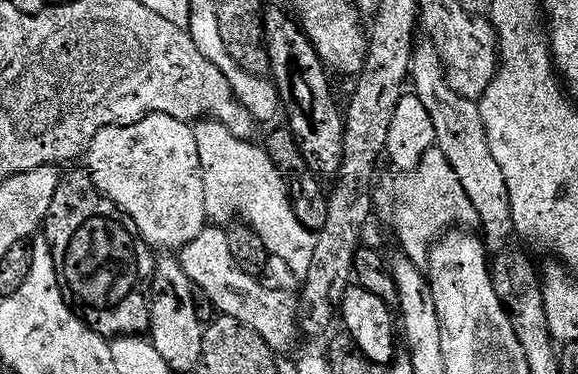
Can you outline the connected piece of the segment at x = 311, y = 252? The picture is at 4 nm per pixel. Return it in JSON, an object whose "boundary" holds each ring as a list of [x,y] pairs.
{"boundary":[[[198,121],[193,126],[193,135],[195,144],[199,144],[201,175],[205,181],[206,219],[221,228],[228,227],[240,219],[258,234],[262,244],[276,261],[278,258],[295,277],[301,280],[308,279],[312,261],[315,259],[318,235],[314,231],[303,228],[303,224],[299,224],[299,216],[295,216],[295,208],[289,199],[289,190],[285,187],[285,177],[277,171],[277,165],[273,163],[269,153],[256,141],[245,141],[233,135],[228,127],[219,121]]]}

